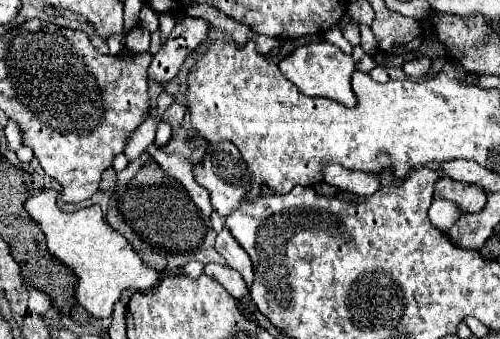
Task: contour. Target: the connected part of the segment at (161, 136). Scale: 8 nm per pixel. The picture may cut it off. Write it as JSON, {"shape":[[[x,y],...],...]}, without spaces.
{"shape":[[[161,122],[161,124],[159,124],[159,128],[157,128],[155,146],[157,146],[157,148],[163,148],[163,146],[169,142],[169,138],[171,138],[171,126],[167,126],[165,122]]]}

